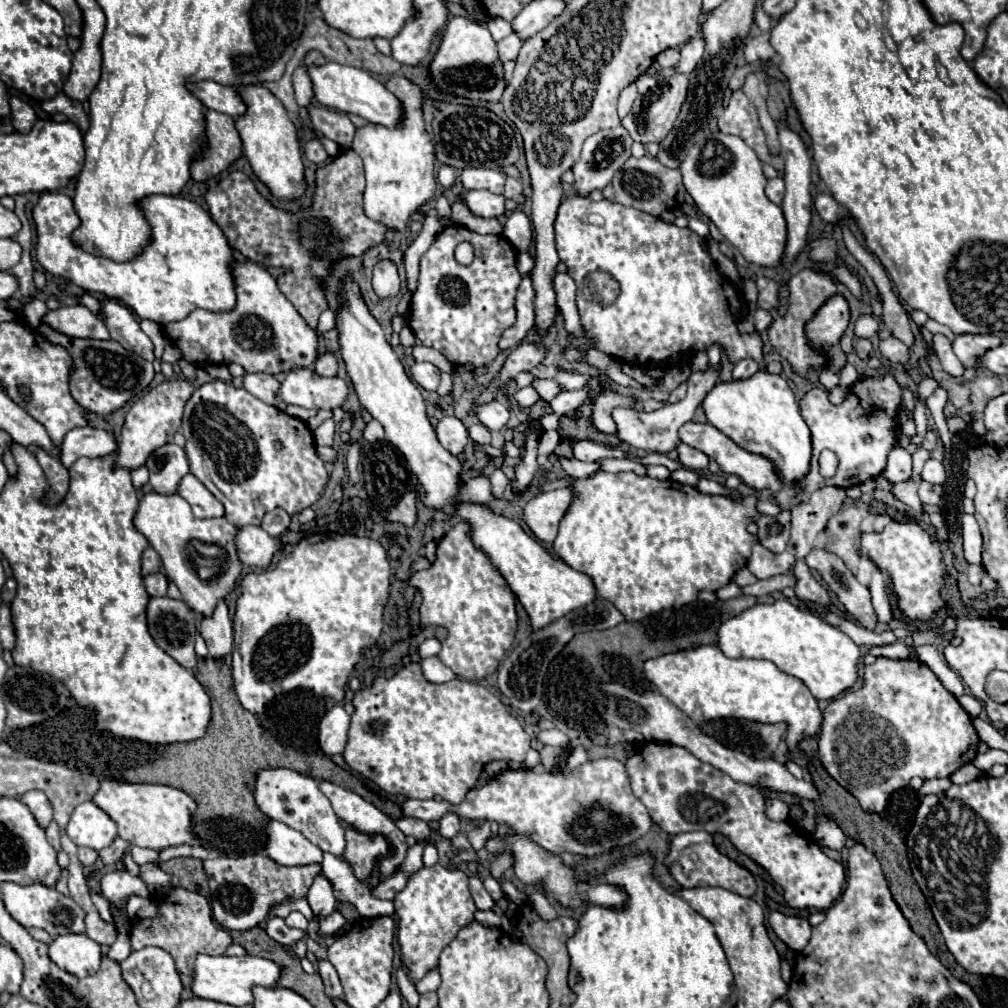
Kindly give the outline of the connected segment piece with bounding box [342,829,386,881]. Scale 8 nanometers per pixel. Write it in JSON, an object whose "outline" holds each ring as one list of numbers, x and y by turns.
{"outline":[[348,829,346,831,346,851,342,855,342,859,346,859,352,867,354,873,360,881,364,881,370,871,376,865,376,857,380,857,382,851,382,841,386,841,382,835,364,835,356,829]]}

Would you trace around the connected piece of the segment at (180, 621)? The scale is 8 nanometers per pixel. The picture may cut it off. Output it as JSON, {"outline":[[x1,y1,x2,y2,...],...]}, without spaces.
{"outline":[[152,597,146,615,148,631,156,645,182,667,194,669,198,663,194,653,196,623,194,613,186,607,186,603,170,597]]}

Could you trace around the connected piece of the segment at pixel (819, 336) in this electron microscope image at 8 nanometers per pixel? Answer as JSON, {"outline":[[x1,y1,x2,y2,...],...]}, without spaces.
{"outline":[[842,295,828,299,818,309,816,317,812,317,812,321,808,321,806,325,806,333,812,347,828,353,832,343,836,343,846,331,848,319,850,319,850,309,846,299]]}

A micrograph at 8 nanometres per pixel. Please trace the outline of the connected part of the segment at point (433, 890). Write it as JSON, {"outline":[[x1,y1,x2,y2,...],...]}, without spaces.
{"outline":[[442,865,422,867,408,877,406,887,394,899,398,915,398,945,402,963,416,983,426,973,438,967,442,949,458,935,458,931,474,921,476,905,468,891,468,875,460,869,446,869]]}

